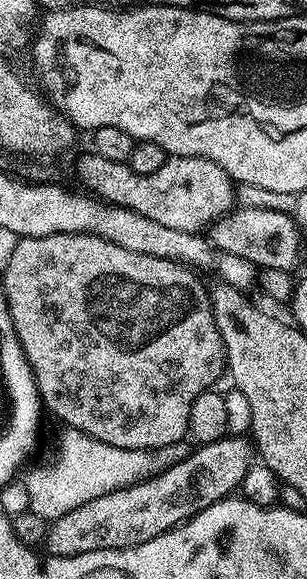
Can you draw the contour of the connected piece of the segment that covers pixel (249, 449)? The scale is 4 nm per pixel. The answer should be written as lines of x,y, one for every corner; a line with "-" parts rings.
227,436
215,442
203,442
191,449
186,459
166,468
162,474
89,500
67,515
51,521
45,549
50,549
47,551
53,557
71,558
84,552
123,550
144,544
204,512
204,508
231,497
241,487
244,475
255,460
253,441

